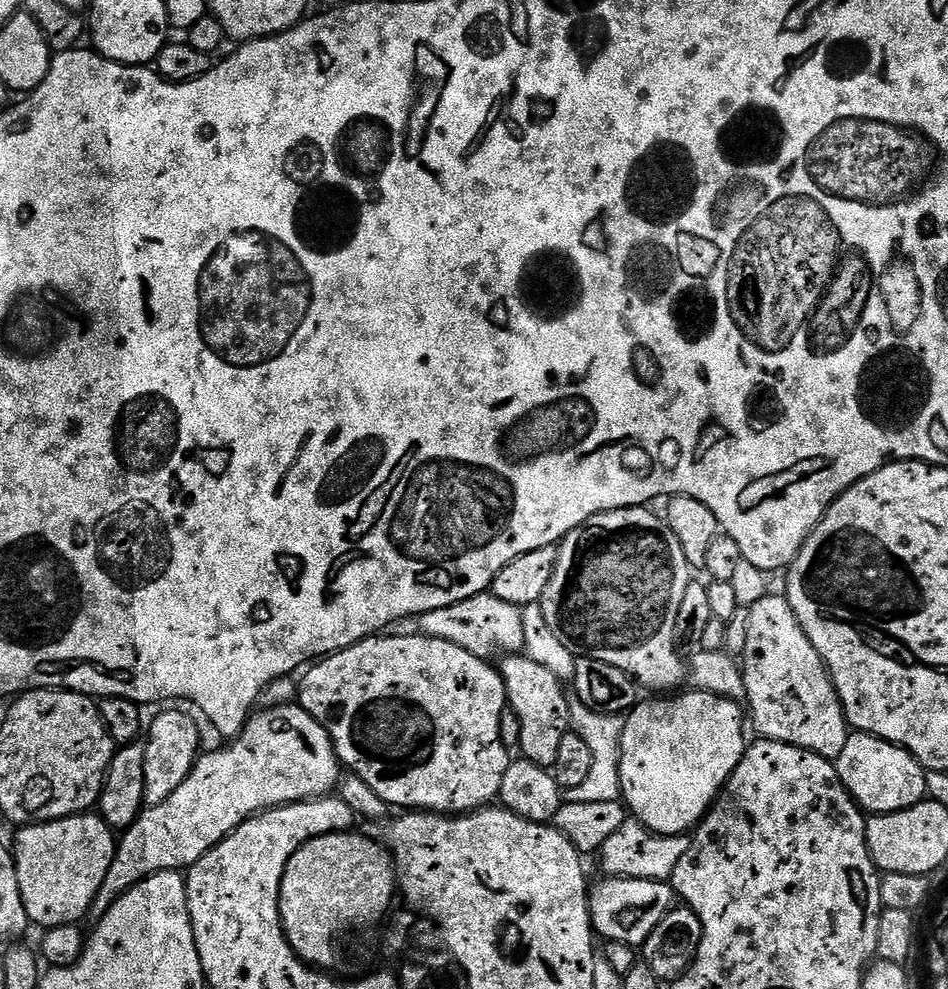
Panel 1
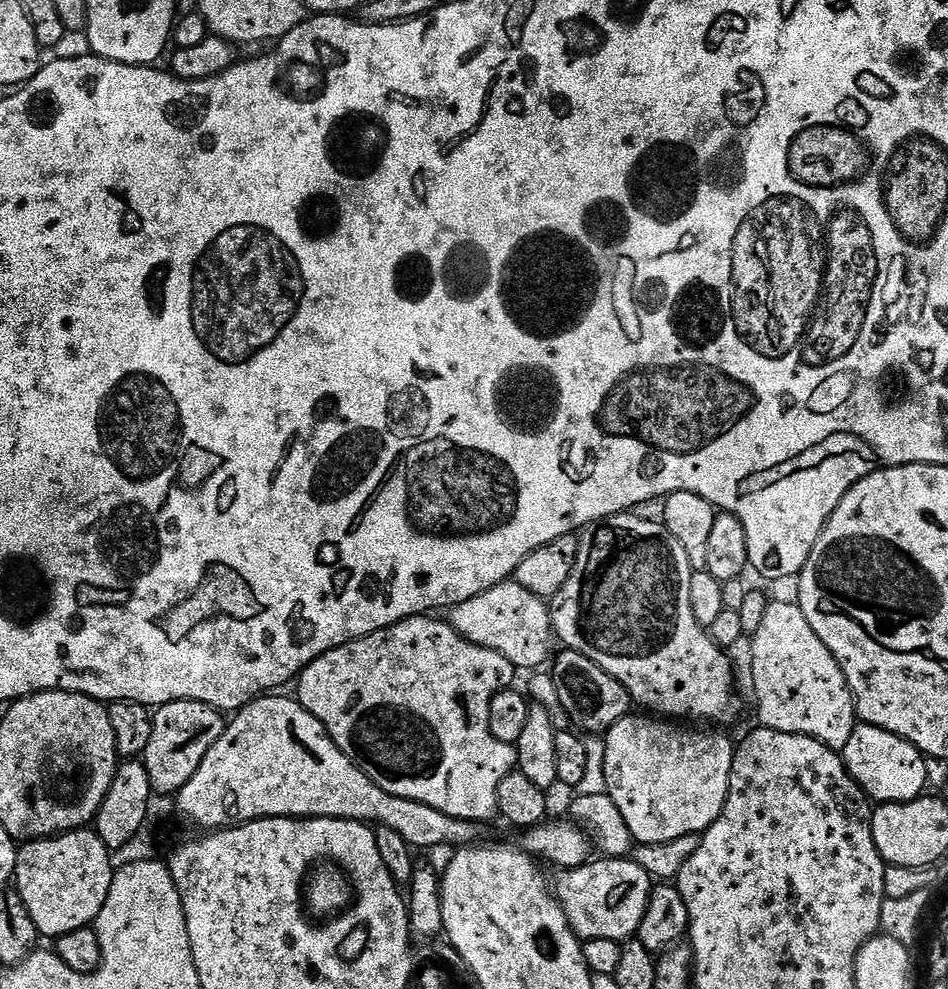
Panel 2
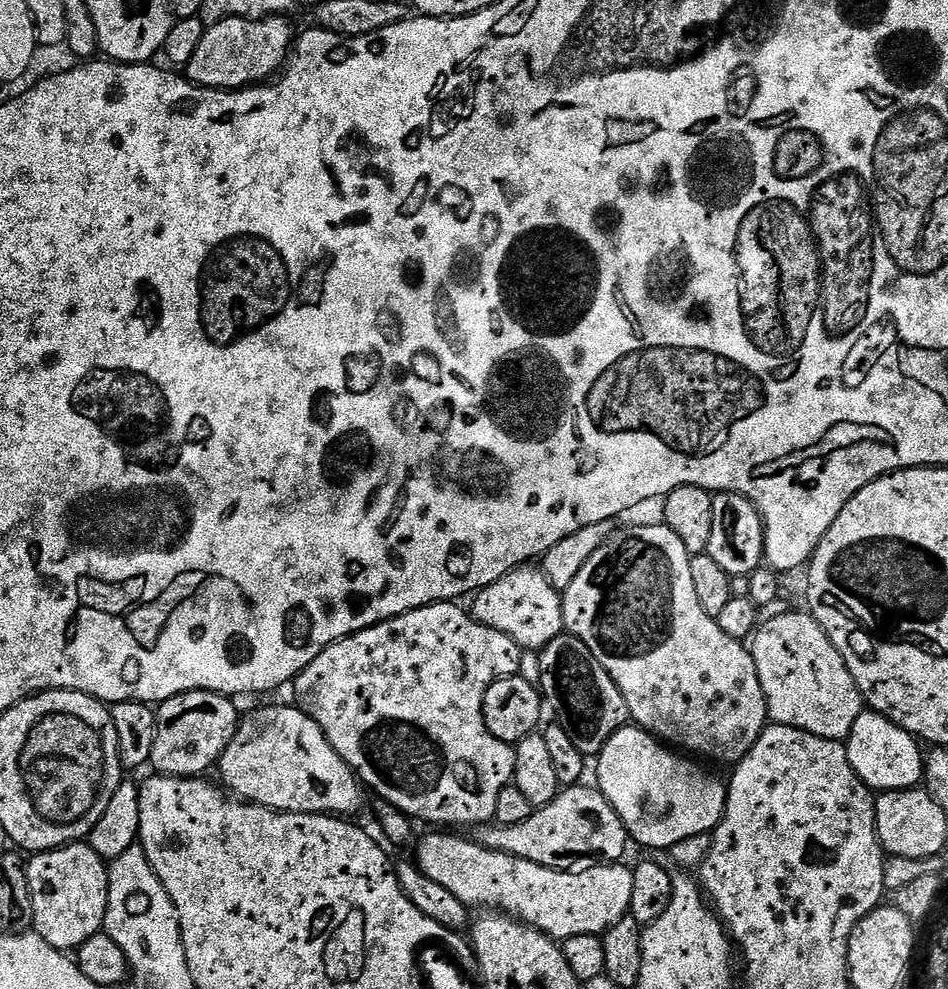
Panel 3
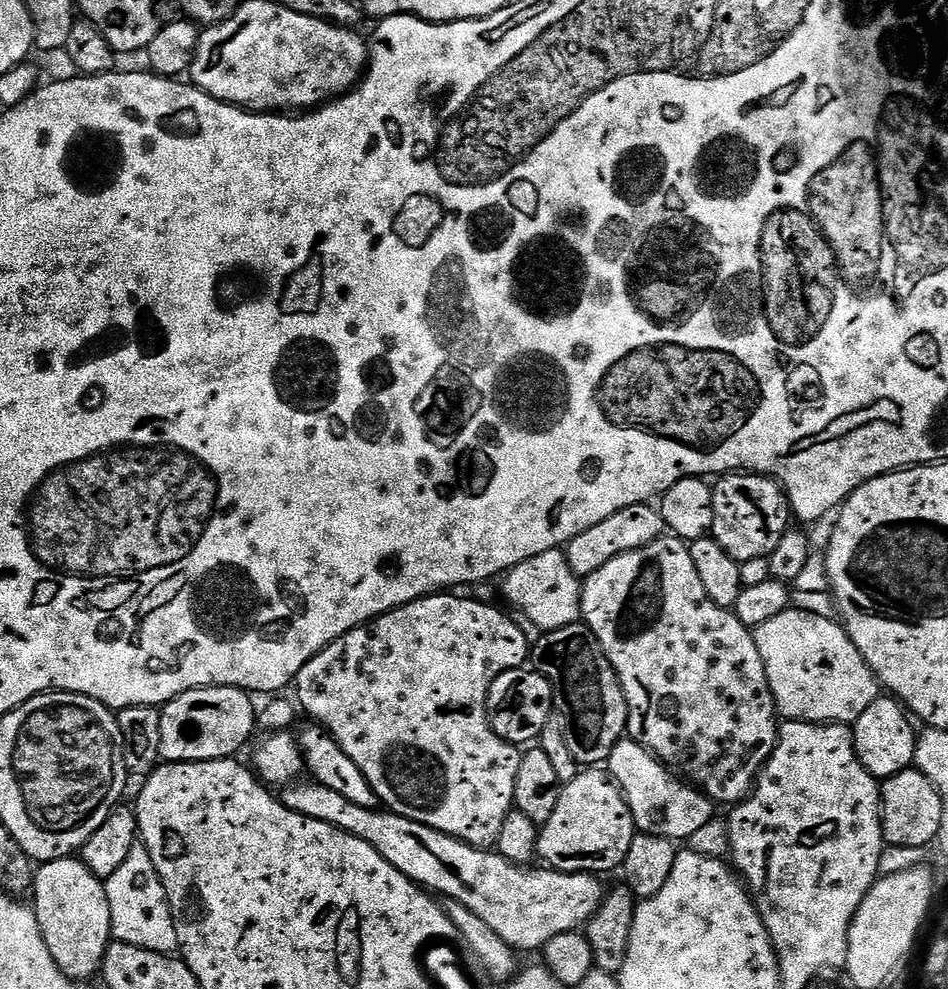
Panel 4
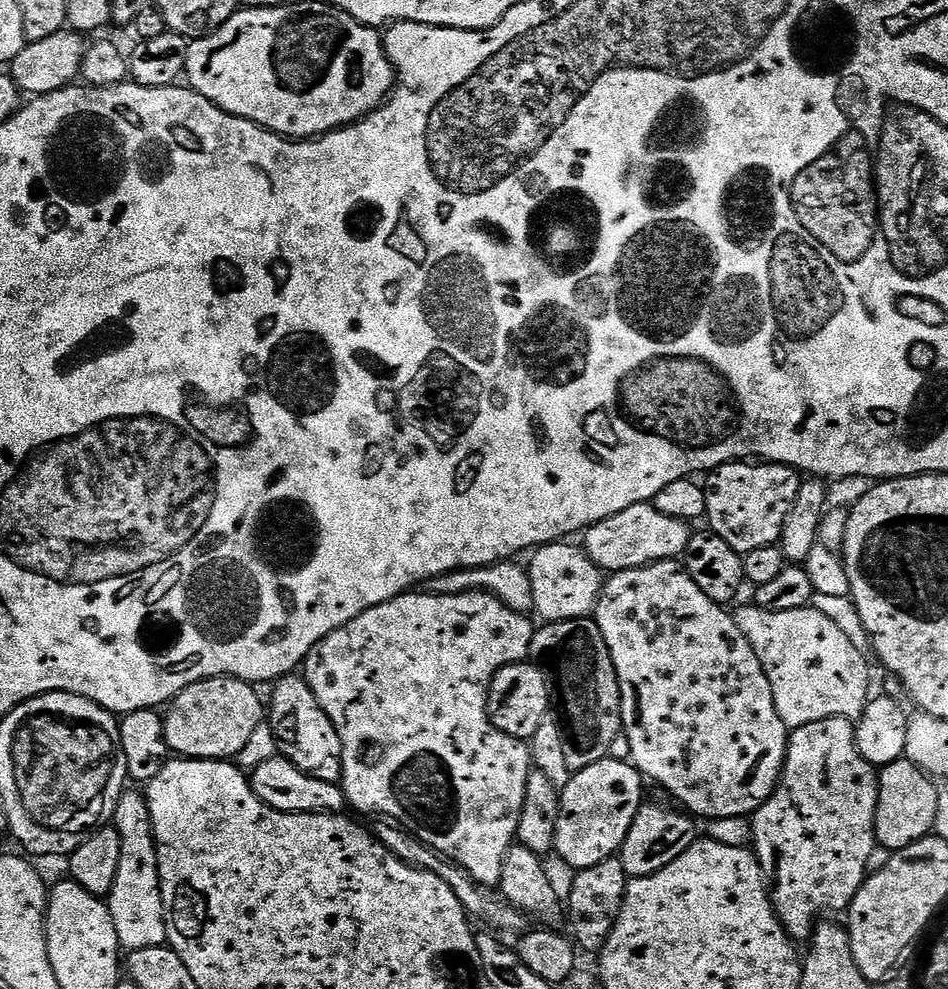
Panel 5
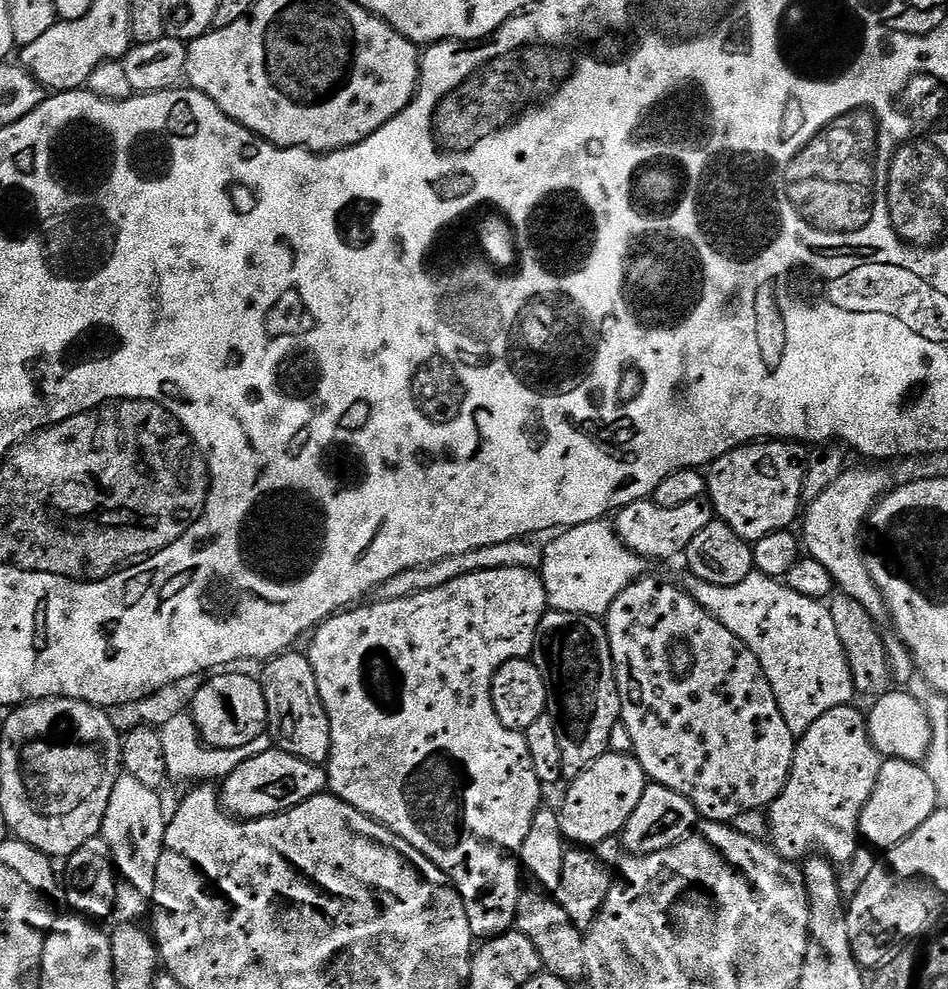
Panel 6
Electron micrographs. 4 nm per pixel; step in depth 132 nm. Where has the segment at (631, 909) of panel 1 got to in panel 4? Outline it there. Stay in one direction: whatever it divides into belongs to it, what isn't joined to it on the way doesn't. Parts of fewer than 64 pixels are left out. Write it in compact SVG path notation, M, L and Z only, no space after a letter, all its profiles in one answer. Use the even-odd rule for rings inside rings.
M293 782L283 789L284 805L306 818L318 818L330 826L338 826L362 842L370 842L390 866L429 893L441 892L441 897L462 902L498 938L521 953L543 950L550 938L558 934L575 932L587 925L589 918L600 909L606 895L595 875L587 872L558 872L547 866L521 866L511 864L495 850L475 848L442 834L422 822L400 816L396 812L367 808L349 802L315 782Z

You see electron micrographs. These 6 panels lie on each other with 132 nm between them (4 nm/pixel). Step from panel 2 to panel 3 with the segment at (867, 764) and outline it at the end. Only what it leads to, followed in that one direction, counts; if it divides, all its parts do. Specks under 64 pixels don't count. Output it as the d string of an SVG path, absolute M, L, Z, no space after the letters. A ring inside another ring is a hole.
M871 710L860 712L858 722L854 722L854 730L850 730L848 735L846 747L850 766L854 766L858 778L877 793L915 788L924 779L926 756L923 751L920 753L921 745L916 737L882 714Z

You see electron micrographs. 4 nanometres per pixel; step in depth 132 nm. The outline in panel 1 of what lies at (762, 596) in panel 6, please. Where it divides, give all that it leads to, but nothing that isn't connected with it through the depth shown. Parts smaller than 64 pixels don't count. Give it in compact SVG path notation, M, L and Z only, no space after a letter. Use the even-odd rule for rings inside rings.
M766 595L749 612L742 669L751 727L753 724L763 739L793 744L835 761L846 746L850 725L824 659L806 638L787 596Z

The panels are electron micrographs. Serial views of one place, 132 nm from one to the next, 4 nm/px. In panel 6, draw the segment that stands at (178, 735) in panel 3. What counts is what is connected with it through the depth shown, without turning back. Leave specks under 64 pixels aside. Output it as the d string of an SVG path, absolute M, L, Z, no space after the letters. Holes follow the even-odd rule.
M224 670L212 674L192 696L190 715L200 731L200 739L209 748L241 748L246 742L265 735L268 730L268 711L263 683L244 672Z

